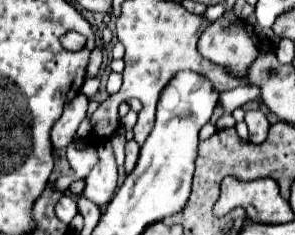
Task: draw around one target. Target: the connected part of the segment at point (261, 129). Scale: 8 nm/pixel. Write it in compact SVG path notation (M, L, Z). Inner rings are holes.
M247 111L245 113L245 123L249 127L249 137L251 143L263 143L267 139L269 131L269 121L263 115L263 111Z

